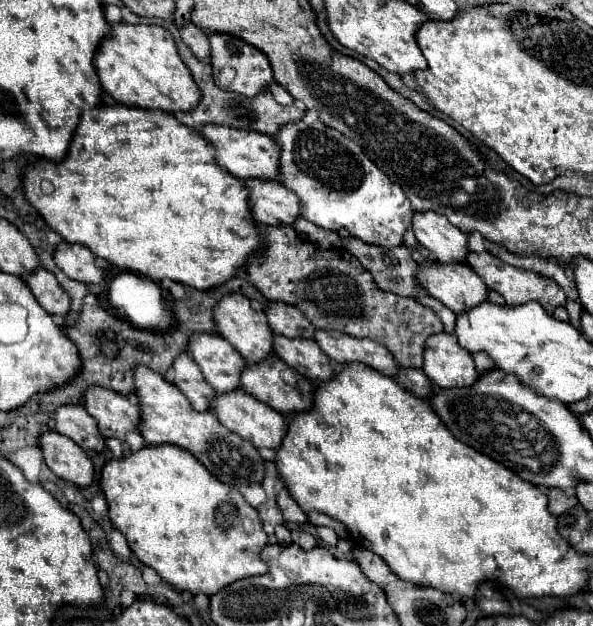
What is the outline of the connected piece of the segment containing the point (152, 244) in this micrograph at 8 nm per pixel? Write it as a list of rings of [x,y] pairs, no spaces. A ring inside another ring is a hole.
[[[101,105],[101,107],[85,109],[73,133],[67,155],[61,161],[37,159],[35,163],[29,163],[23,173],[23,191],[31,207],[35,207],[43,217],[43,221],[47,221],[47,225],[55,229],[55,233],[59,233],[67,243],[87,245],[87,249],[91,249],[95,257],[101,257],[119,269],[133,271],[143,277],[151,277],[153,281],[171,279],[203,291],[219,283],[225,283],[229,277],[237,275],[243,269],[243,263],[247,261],[249,253],[253,253],[259,247],[259,233],[253,229],[255,221],[251,219],[247,209],[247,189],[241,185],[237,177],[229,175],[213,161],[211,145],[207,145],[197,131],[189,129],[187,125],[179,125],[179,121],[171,113],[163,113],[163,111],[151,111],[151,109],[127,107],[127,105]]]

